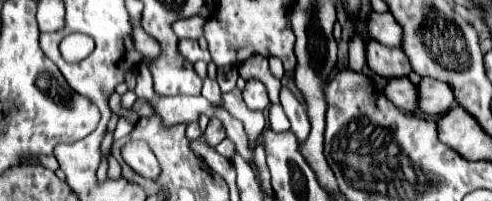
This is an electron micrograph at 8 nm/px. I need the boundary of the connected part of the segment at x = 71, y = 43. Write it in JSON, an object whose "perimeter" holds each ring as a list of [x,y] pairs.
{"perimeter":[[[74,33],[74,35],[66,35],[60,43],[60,53],[68,63],[80,63],[82,59],[86,59],[94,49],[94,41],[92,37]]]}

